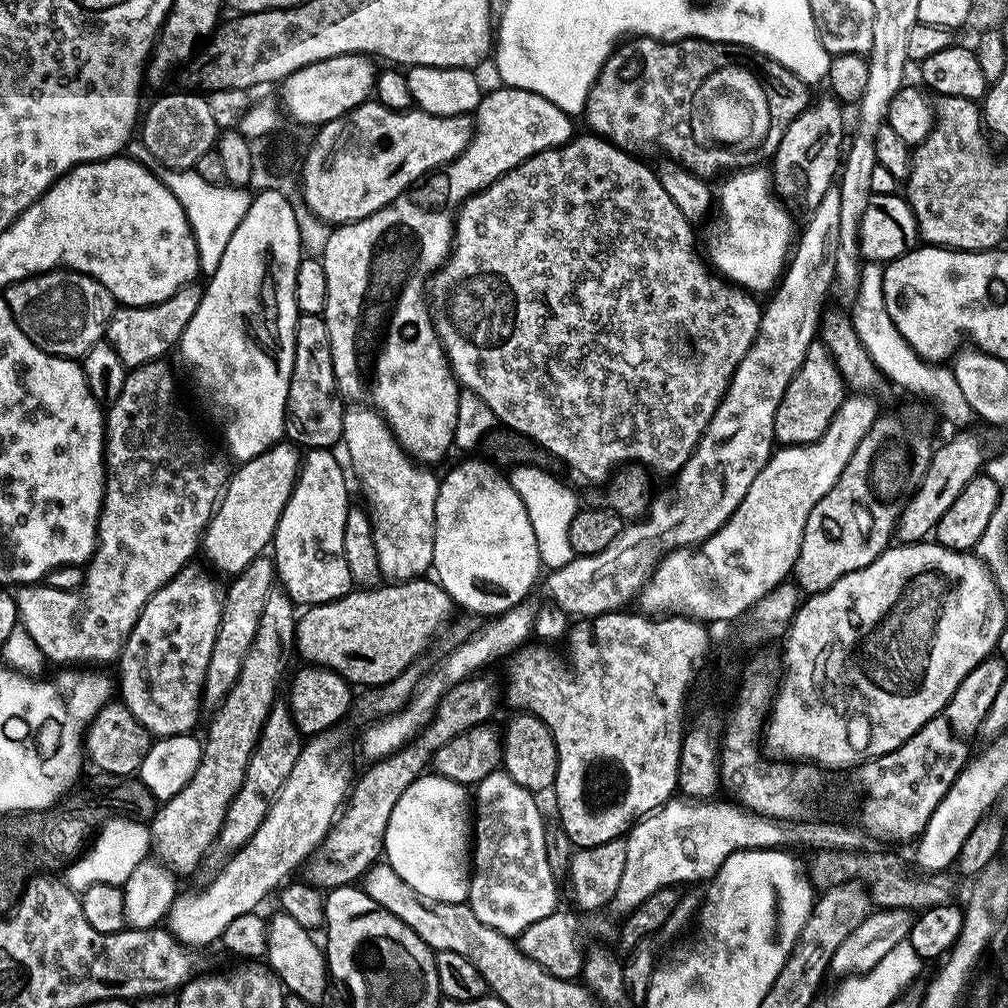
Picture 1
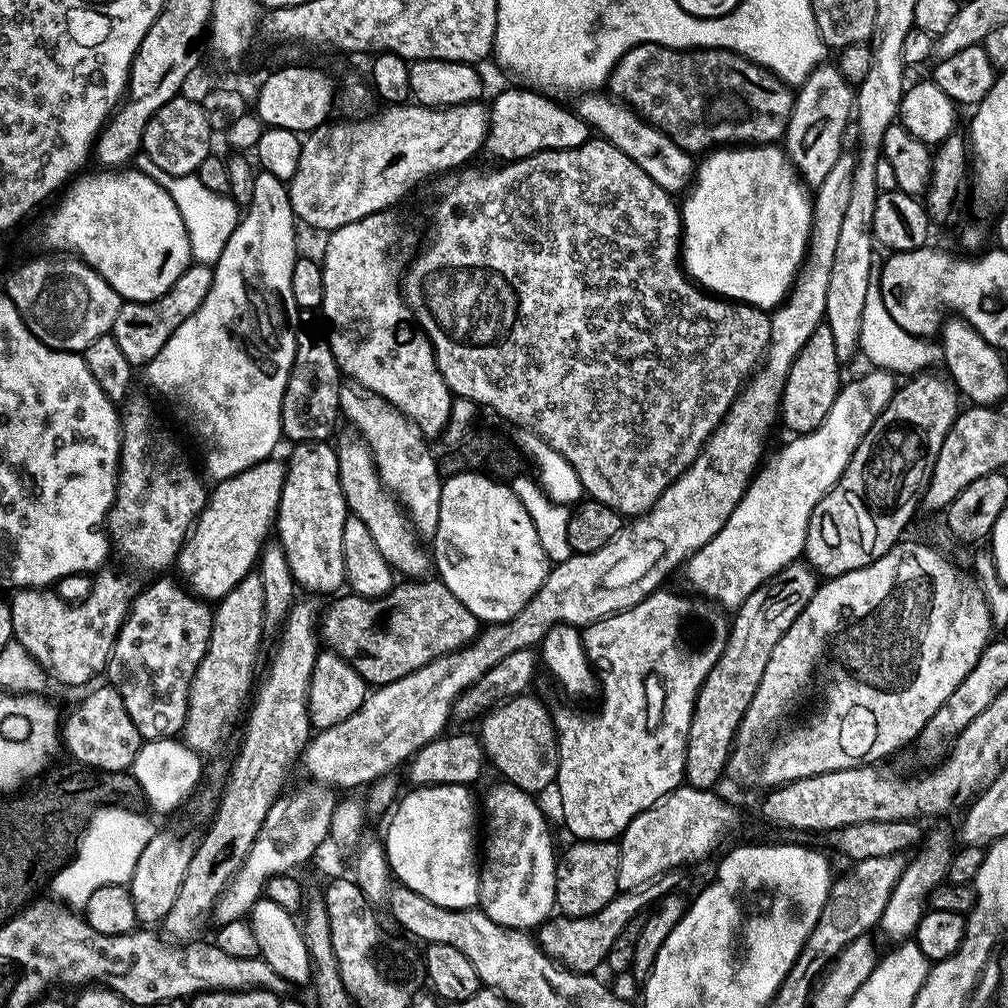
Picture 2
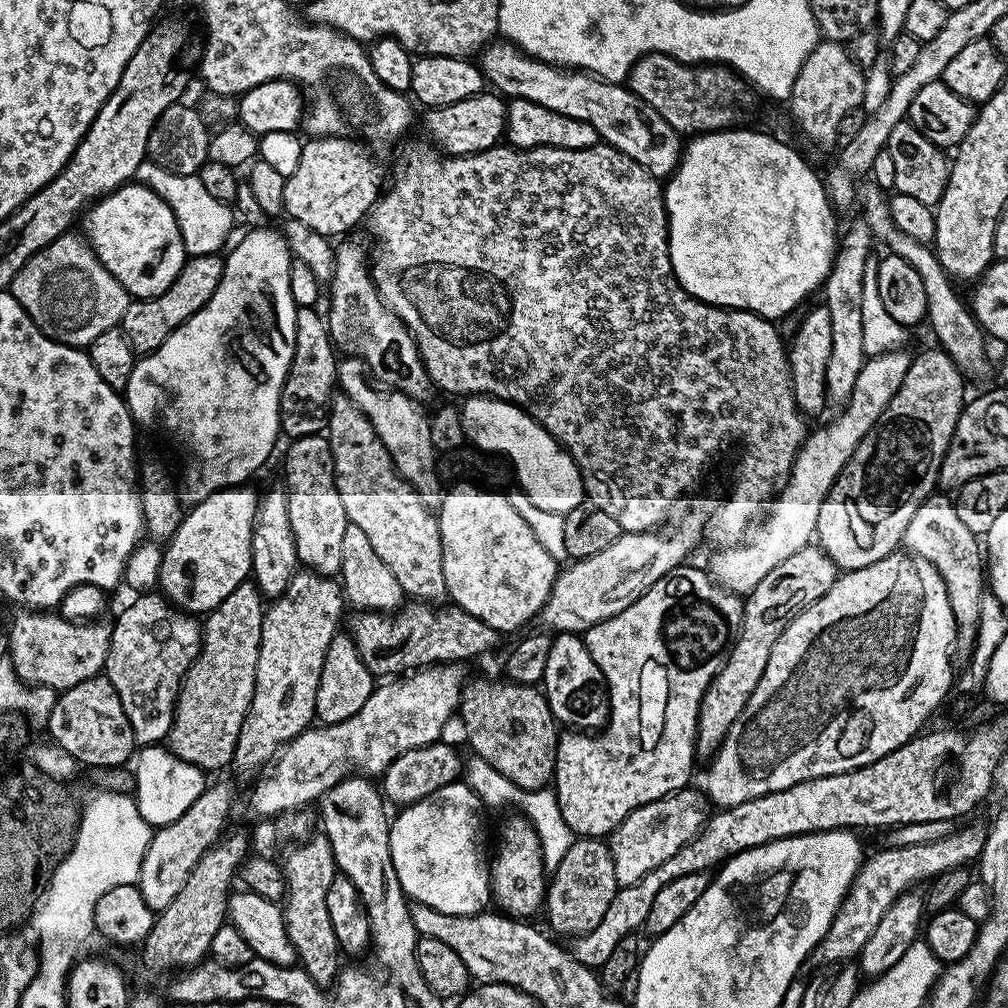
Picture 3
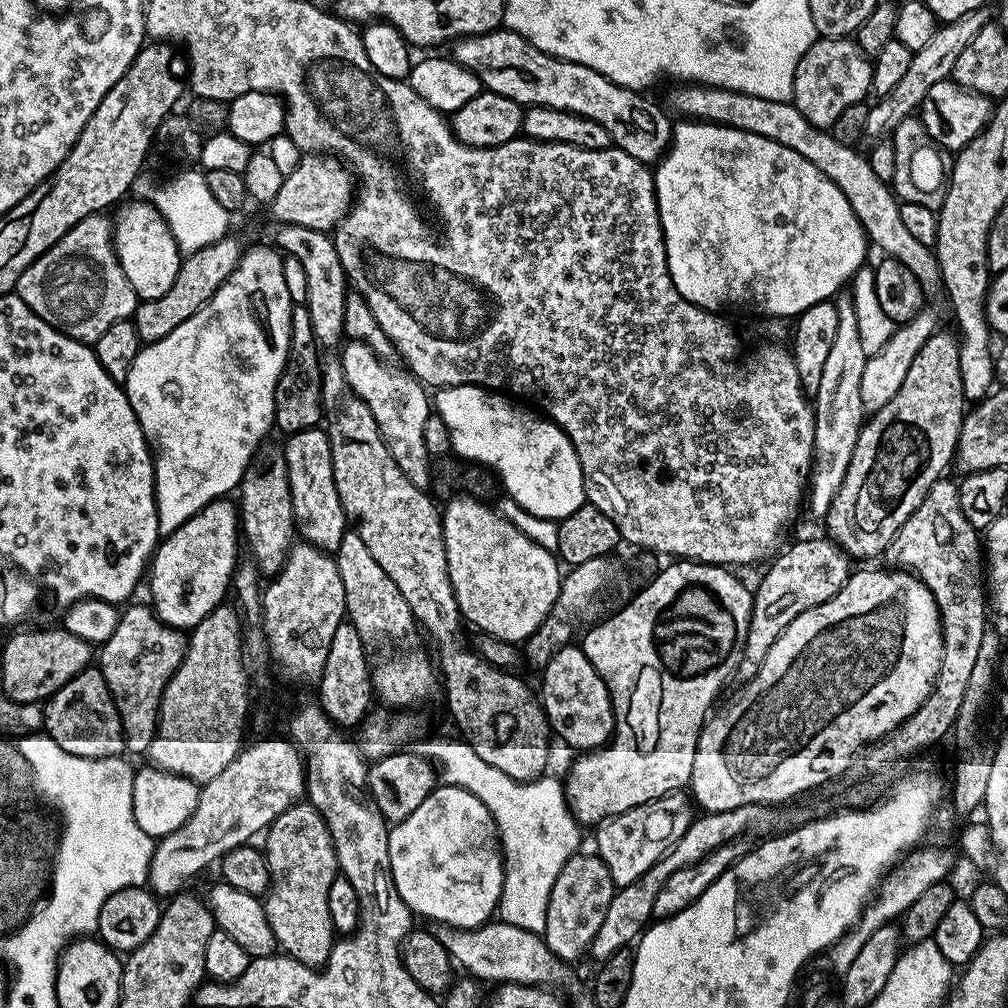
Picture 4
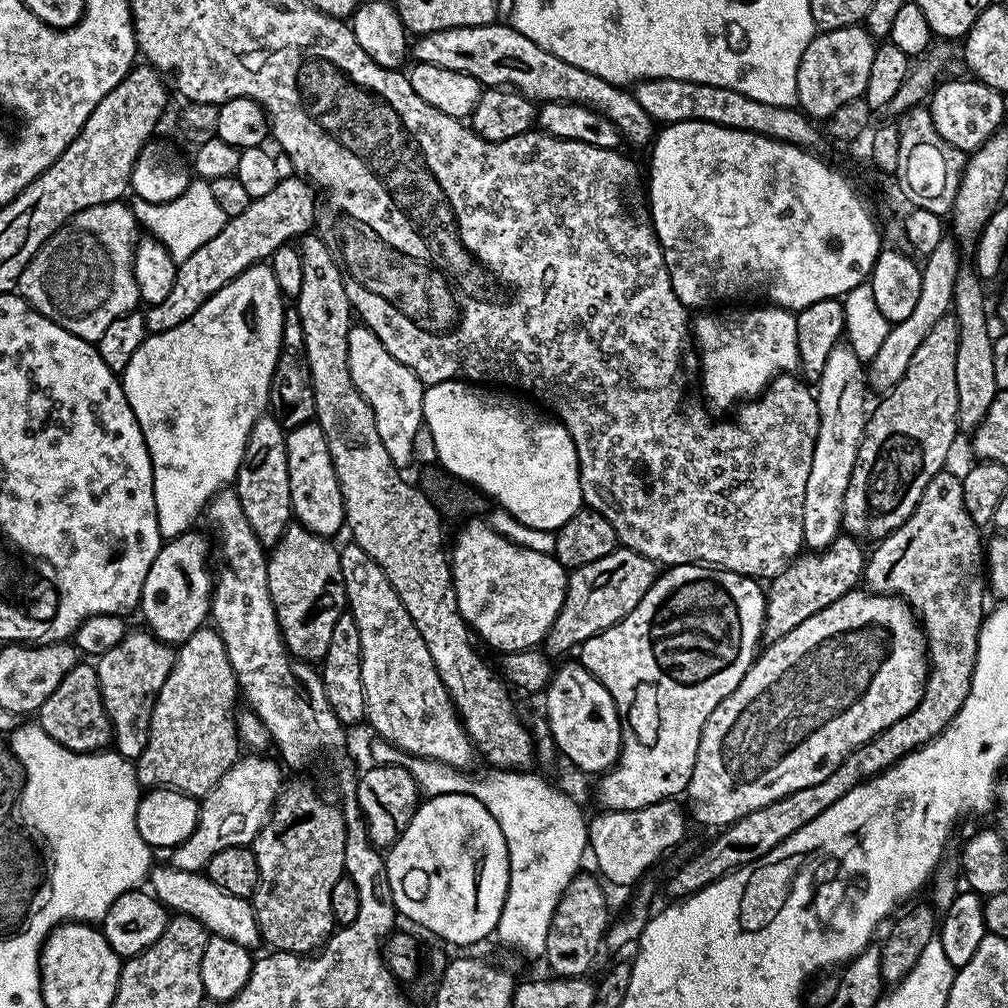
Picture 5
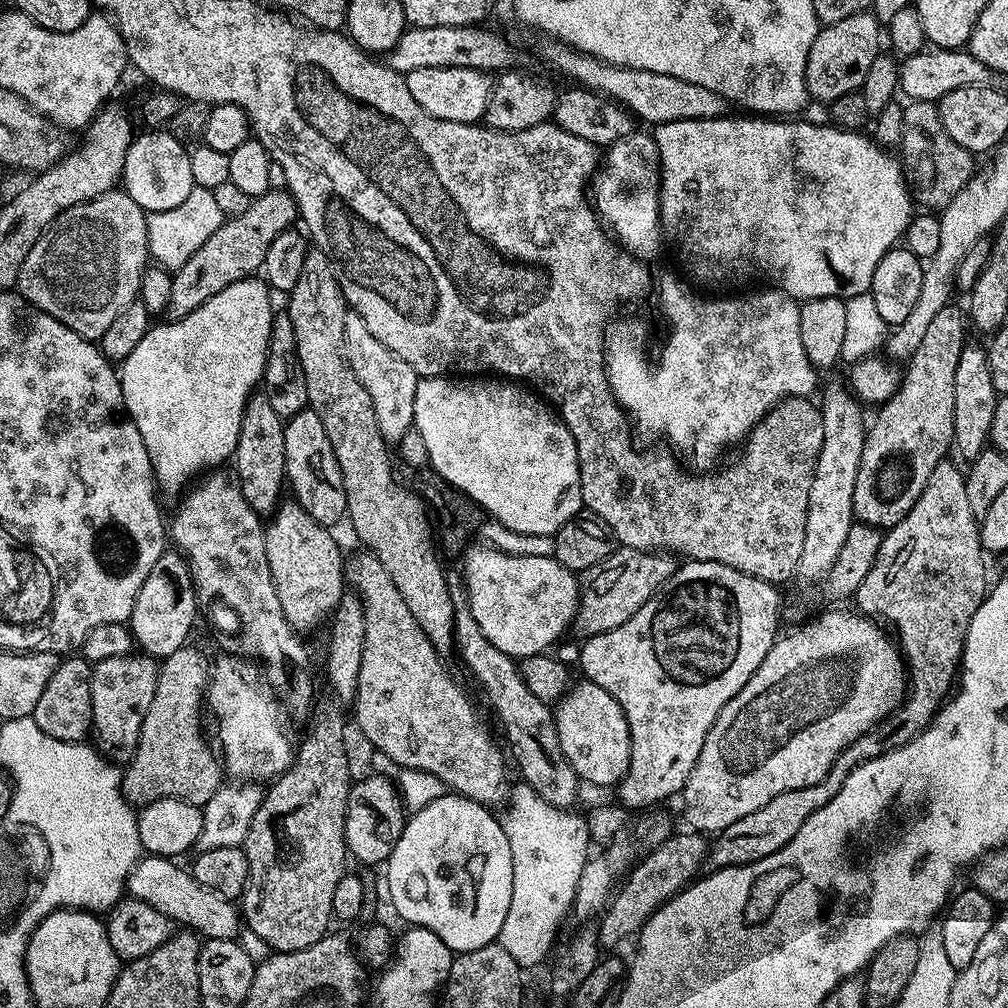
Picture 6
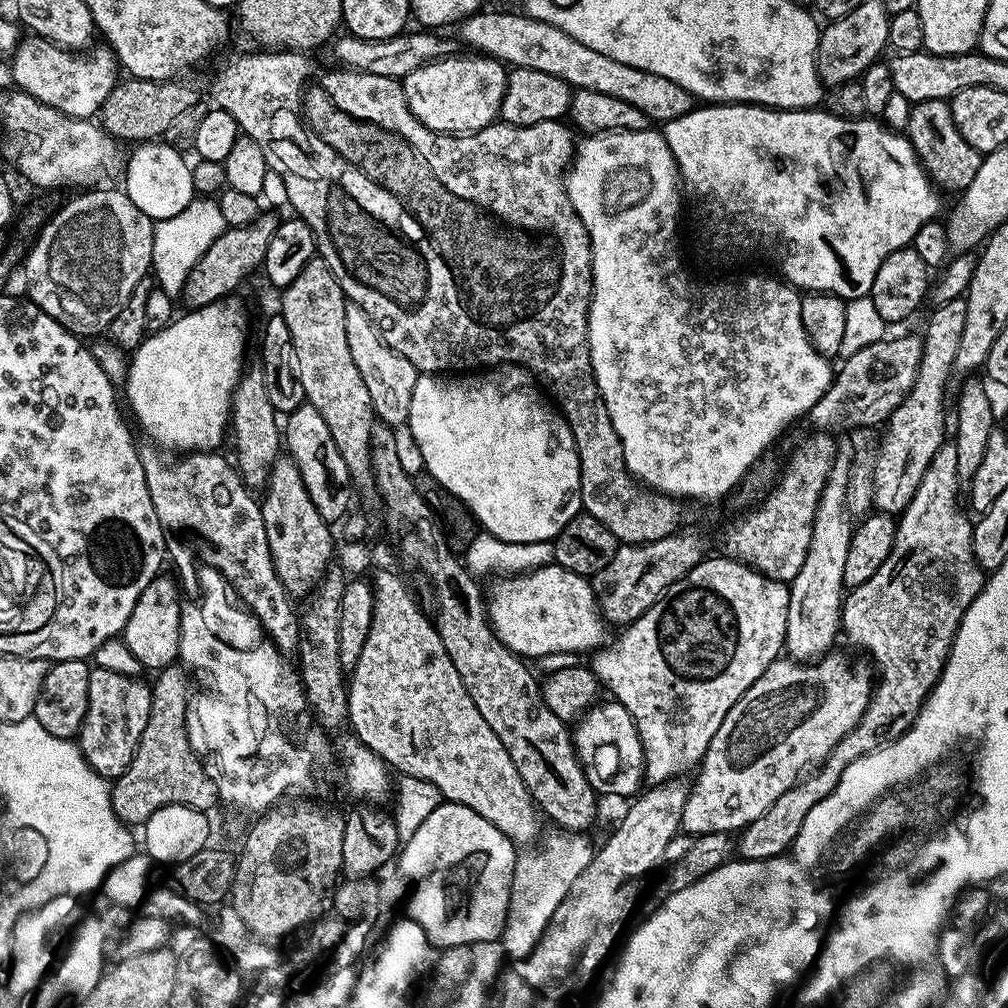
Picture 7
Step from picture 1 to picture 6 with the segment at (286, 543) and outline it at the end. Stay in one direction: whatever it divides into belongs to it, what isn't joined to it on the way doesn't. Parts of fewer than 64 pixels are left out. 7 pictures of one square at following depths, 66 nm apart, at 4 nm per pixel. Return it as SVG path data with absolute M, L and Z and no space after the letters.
M305 410L294 414L293 416L287 417L284 426L284 441L286 442L286 454L284 455L284 471L286 473L286 484L293 492L295 503L302 506L302 510L306 510L306 514L310 514L310 518L314 518L314 522L325 526L333 526L339 520L343 521L345 519L346 513L348 511L348 503L346 502L346 490L344 489L344 483L342 482L342 470L338 470L338 458L334 458L334 450L330 446L330 438L326 438L326 430L322 427L322 418L318 418L318 414L314 414L311 410Z

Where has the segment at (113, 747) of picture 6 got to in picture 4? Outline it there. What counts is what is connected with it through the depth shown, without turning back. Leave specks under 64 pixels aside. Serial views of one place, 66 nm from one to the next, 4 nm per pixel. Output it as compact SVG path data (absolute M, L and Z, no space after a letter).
M129 603L121 611L118 626L114 626L114 634L110 634L107 642L99 645L98 667L106 678L106 686L120 712L125 749L129 753L144 754L156 736L160 699L166 690L168 679L182 662L186 636L181 629L163 624L147 603L136 603Z

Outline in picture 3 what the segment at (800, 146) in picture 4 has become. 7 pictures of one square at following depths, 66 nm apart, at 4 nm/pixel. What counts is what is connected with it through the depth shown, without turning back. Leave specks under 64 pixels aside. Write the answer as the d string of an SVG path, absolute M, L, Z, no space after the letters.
M871 182L864 183L861 183L858 188L858 208L864 211L861 212L862 218L870 226L873 237L879 243L881 240L888 247L887 251L891 255L910 262L910 266L918 270L918 278L922 278L922 288L926 290L926 306L928 307L926 324L932 327L932 332L936 335L935 343L944 349L945 354L954 362L954 366L958 366L958 370L966 378L986 375L988 372L988 352L984 349L986 333L972 315L971 307L965 301L963 304L959 294L952 289L954 287L952 277L946 274L942 262L938 262L935 251L929 245L919 244L917 240L902 234L898 226L894 226L888 205L889 197L885 189Z

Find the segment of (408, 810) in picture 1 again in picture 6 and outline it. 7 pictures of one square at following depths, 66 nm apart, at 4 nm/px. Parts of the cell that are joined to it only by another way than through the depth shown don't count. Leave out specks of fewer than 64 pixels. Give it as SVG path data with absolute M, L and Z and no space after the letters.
M445 794L407 817L402 834L386 861L388 896L397 914L409 920L409 925L438 934L454 954L478 950L493 943L510 907L511 884L514 882L510 842L503 823L488 812L491 811L476 800L468 800L459 794Z

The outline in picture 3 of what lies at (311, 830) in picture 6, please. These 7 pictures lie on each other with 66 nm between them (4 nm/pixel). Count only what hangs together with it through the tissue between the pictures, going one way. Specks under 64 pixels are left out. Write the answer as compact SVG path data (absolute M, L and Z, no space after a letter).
M323 834L309 835L307 840L289 848L292 849L289 850L288 857L282 860L286 889L286 895L282 901L282 911L286 934L290 934L290 942L296 951L299 967L303 968L306 974L310 974L310 978L316 984L331 986L336 983L342 967L340 943L334 934L334 926L330 922L330 910L326 910L326 890L330 890L330 882L334 882L334 878L338 874L336 859L332 857L332 847L328 837Z

